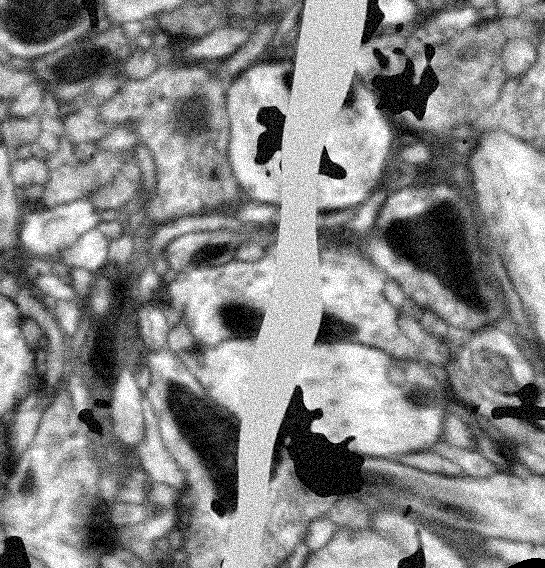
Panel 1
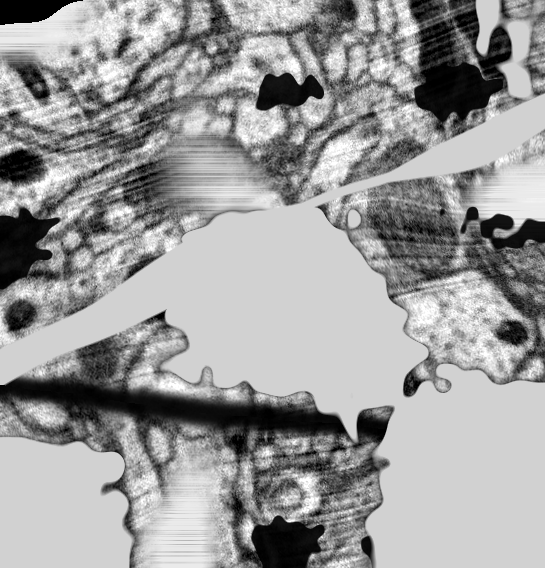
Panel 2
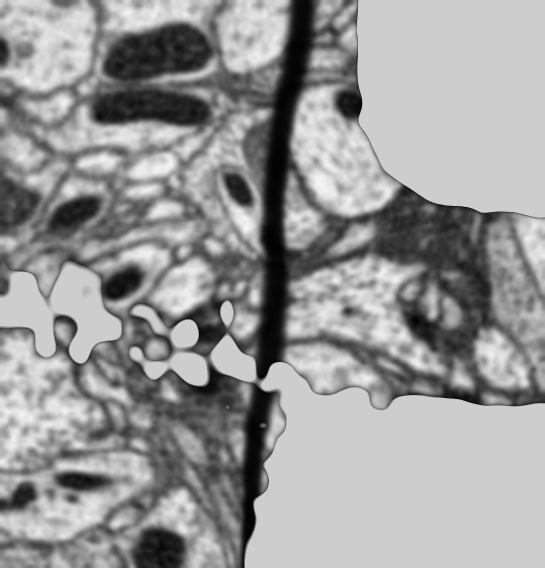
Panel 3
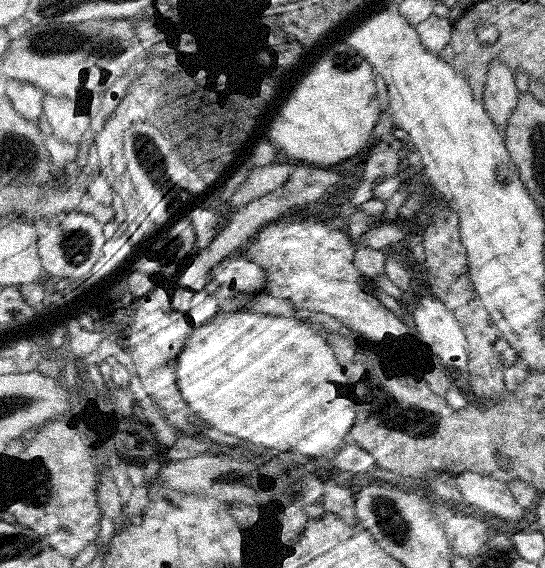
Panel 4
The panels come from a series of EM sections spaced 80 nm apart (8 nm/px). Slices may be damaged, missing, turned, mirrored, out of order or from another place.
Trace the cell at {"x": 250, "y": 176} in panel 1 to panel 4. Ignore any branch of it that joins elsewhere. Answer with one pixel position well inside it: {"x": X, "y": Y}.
{"x": 318, "y": 103}

